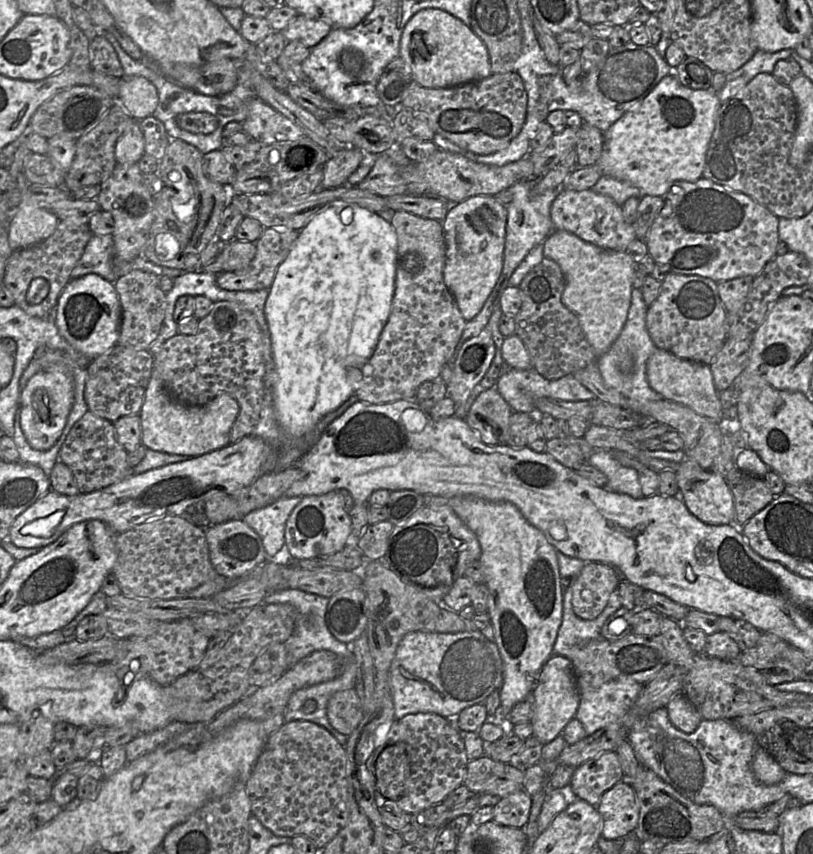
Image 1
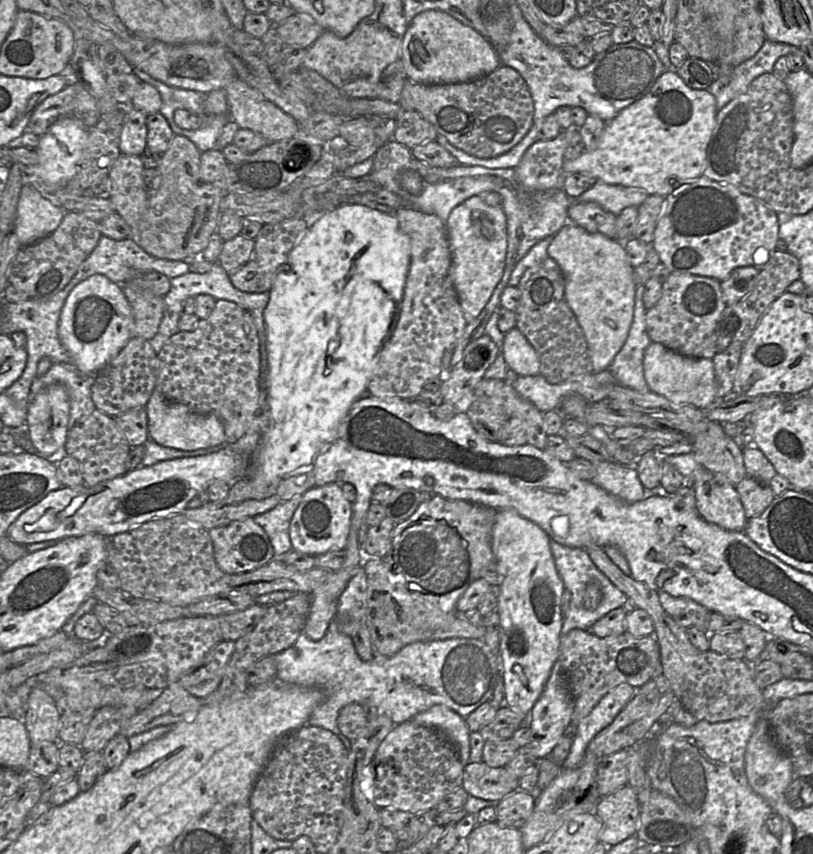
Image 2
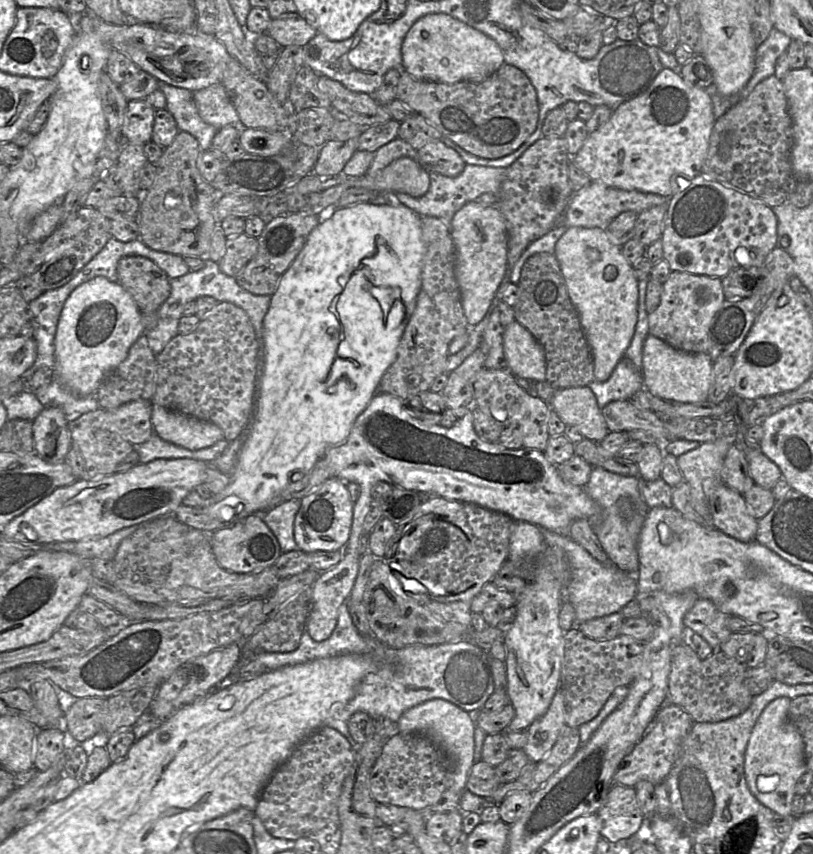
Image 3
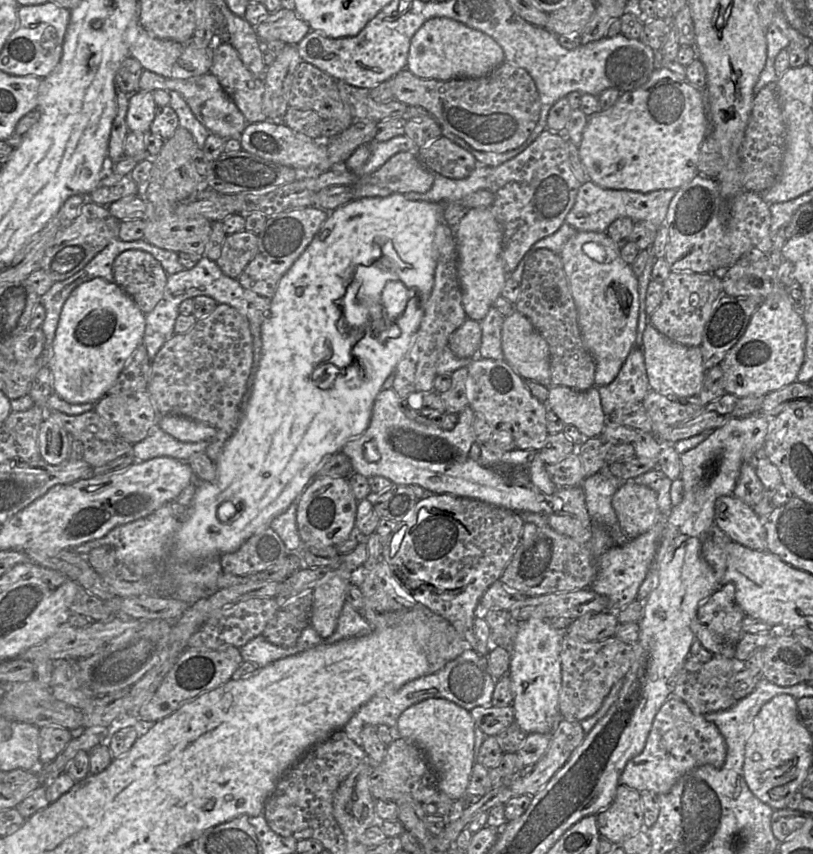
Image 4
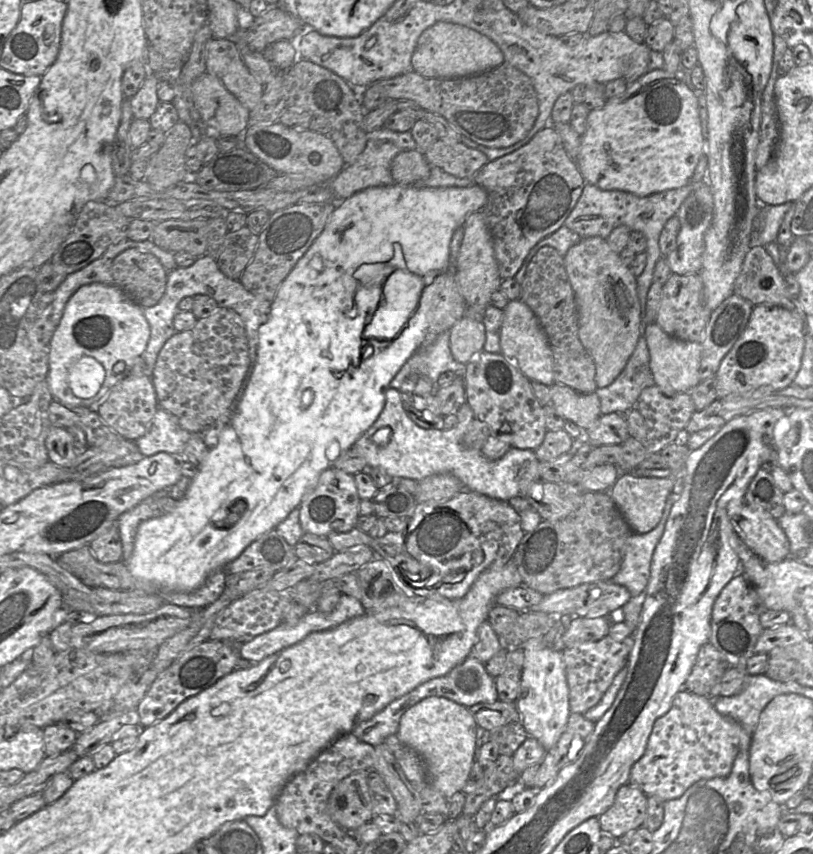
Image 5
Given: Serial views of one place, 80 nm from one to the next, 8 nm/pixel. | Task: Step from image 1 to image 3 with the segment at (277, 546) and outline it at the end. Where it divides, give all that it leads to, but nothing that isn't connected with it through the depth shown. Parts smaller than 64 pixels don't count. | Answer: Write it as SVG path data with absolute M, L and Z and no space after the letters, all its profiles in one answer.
M294 498L262 513L262 520L277 538L282 553L298 549L294 539L294 520L300 506L301 499Z

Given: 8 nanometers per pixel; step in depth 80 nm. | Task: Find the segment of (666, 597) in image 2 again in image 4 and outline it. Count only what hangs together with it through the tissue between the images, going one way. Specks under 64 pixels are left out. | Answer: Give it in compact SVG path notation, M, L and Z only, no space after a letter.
M729 582L719 587L699 605L690 627L695 639L699 640L714 656L733 659L737 644L744 635L742 621L745 617L744 611L735 601L735 585Z

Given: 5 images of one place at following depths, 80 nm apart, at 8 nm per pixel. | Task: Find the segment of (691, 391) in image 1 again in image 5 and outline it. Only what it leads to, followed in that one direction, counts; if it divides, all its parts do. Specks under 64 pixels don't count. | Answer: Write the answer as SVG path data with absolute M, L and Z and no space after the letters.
M655 323L646 325L643 336L649 349L654 384L659 386L666 395L672 396L676 393L690 392L701 382L699 377L701 343L674 338Z

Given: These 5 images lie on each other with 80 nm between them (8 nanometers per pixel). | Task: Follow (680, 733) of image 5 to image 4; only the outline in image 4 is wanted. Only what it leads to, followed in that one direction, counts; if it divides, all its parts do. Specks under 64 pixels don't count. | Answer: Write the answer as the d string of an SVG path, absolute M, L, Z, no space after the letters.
M671 696L656 714L643 751L626 764L620 785L639 792L665 794L684 774L696 767L722 767L726 755L726 742L717 726L704 715L694 713L680 698Z

